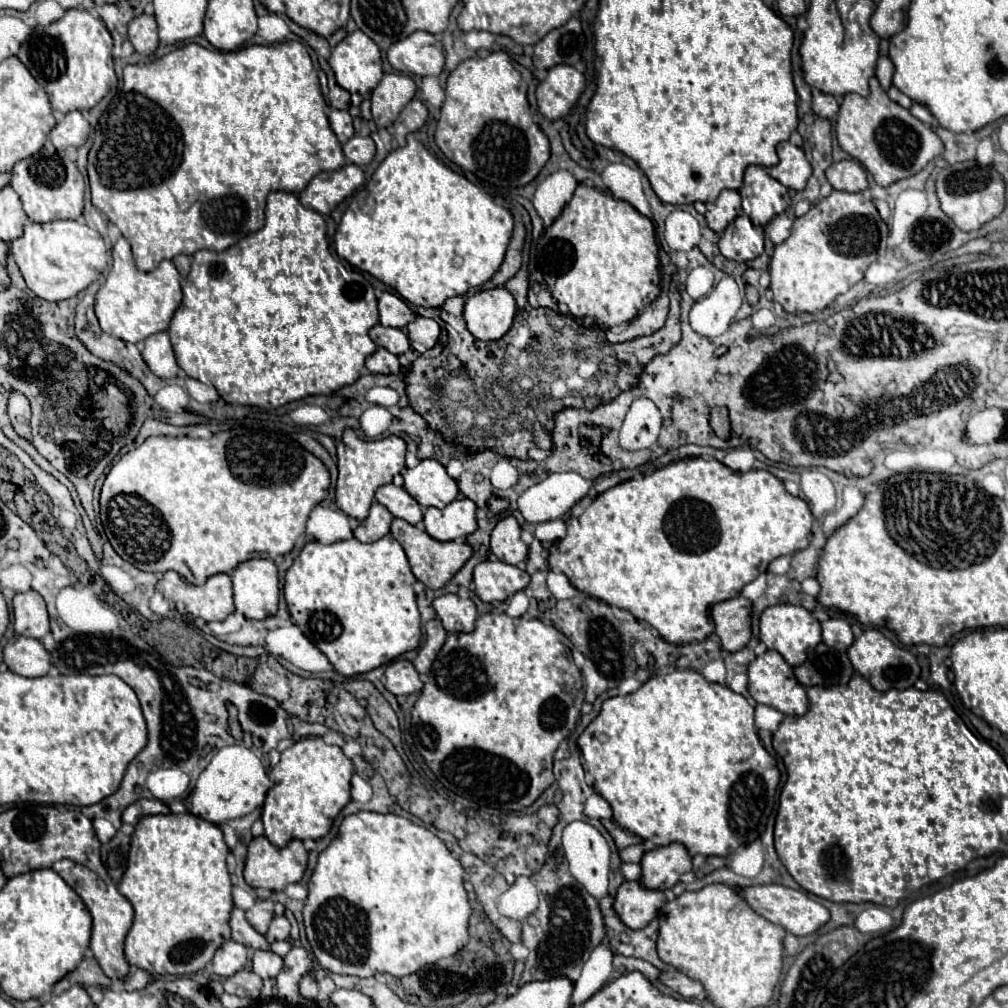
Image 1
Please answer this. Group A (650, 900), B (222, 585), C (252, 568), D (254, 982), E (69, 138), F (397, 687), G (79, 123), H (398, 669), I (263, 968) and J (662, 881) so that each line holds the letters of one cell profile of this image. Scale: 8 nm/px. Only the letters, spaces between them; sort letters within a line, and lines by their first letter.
A
B
C
D
E G
F H
I
J

